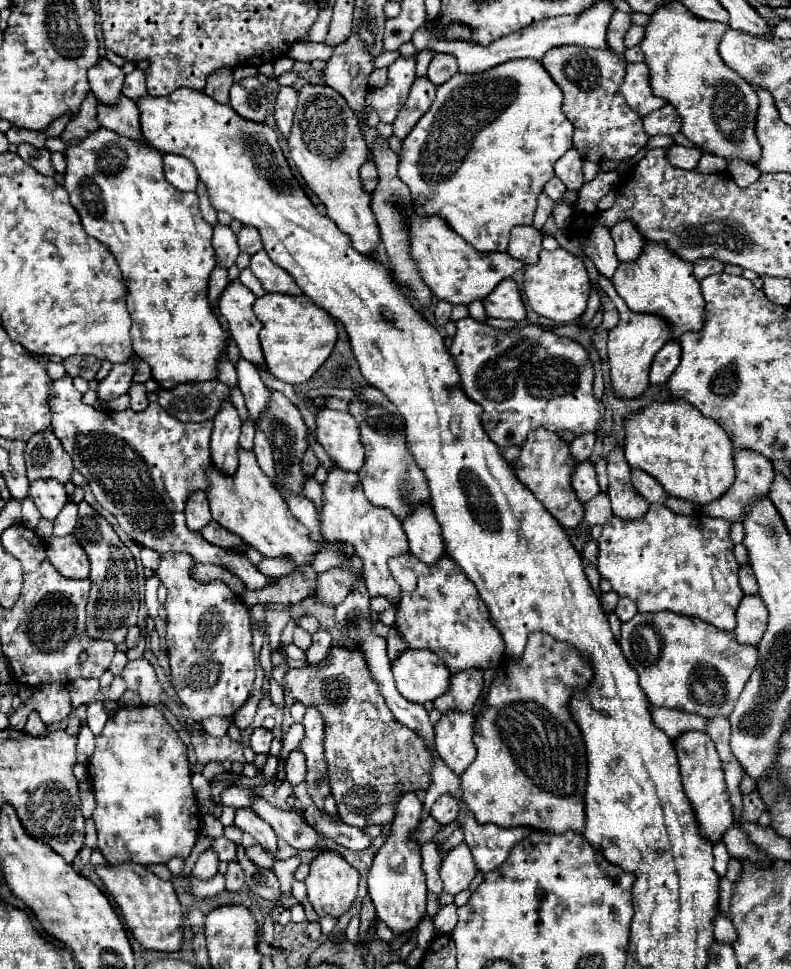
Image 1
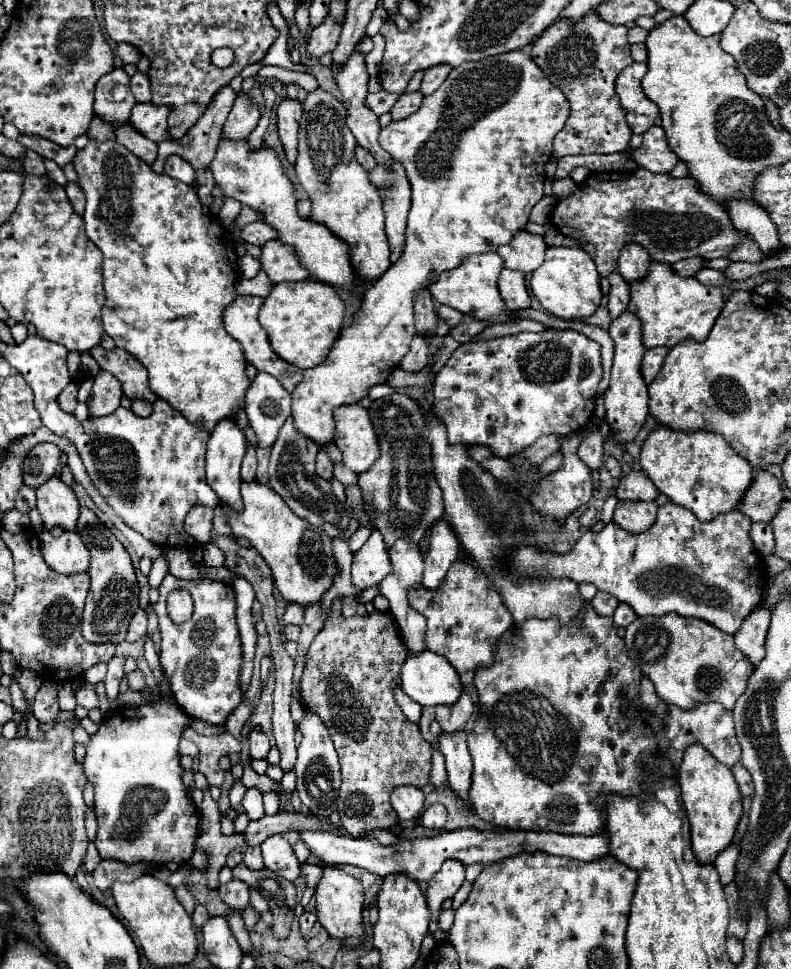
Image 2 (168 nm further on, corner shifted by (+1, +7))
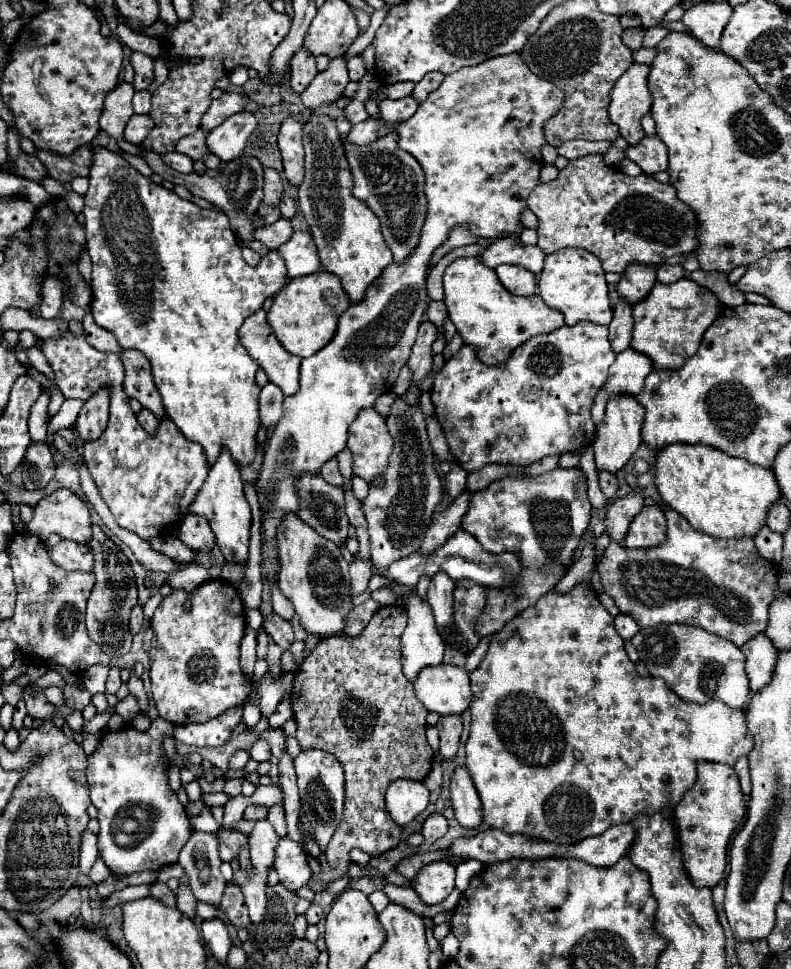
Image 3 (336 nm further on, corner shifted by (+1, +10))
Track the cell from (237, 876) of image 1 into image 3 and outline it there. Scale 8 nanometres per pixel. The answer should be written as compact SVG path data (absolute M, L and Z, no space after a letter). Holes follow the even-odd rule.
M226 883L224 895L222 895L222 903L220 909L228 915L228 919L240 929L240 927L248 927L250 917L248 917L248 907L244 903L244 893L236 883Z

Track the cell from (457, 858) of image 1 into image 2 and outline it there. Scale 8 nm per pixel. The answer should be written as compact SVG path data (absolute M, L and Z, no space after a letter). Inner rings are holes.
M446 860L442 864L440 872L436 872L434 878L428 882L426 902L428 902L428 910L430 910L430 934L434 936L436 944L448 940L448 934L438 928L440 906L446 898L452 898L462 884L464 884L464 866L456 860Z

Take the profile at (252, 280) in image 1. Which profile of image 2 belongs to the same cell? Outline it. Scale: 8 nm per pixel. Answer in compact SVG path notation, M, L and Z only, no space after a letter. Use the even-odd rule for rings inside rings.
M250 254L240 258L240 274L242 274L242 278L254 278L258 274L258 270L260 270L260 262L256 258L252 258Z

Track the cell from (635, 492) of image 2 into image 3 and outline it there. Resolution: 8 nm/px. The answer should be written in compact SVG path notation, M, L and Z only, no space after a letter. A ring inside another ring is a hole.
M632 491L626 497L616 499L606 515L606 531L610 533L612 539L616 539L618 543L622 543L626 529L630 525L630 521L634 519L634 515L644 507L644 493L642 491Z

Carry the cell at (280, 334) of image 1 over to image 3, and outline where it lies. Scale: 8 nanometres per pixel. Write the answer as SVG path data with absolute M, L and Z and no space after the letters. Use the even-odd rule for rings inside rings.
M318 271L304 277L290 279L276 295L274 303L268 311L268 323L276 335L276 339L282 343L282 347L298 357L310 357L316 351L320 351L334 335L338 317L346 311L350 305L348 295L342 291L340 279L334 273Z

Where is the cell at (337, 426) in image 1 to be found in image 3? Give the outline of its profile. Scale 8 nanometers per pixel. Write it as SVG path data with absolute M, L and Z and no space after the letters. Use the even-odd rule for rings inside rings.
M362 409L348 433L348 449L352 451L354 475L372 481L388 467L392 453L392 435L386 429L386 419L374 409Z

